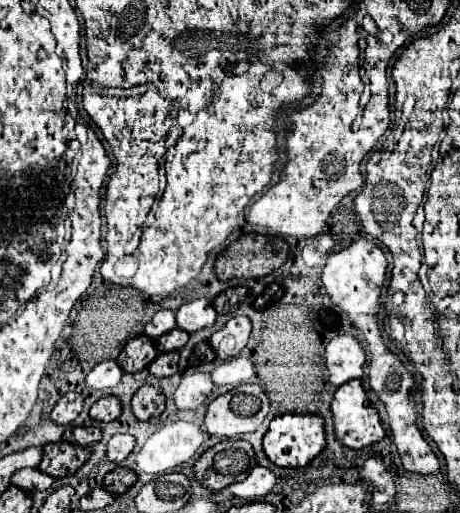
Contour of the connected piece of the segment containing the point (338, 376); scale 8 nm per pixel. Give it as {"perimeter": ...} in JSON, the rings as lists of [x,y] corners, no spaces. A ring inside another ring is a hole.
{"perimeter":[[[338,335],[326,345],[326,369],[328,381],[336,387],[362,377],[364,349],[358,339],[350,335]]]}

